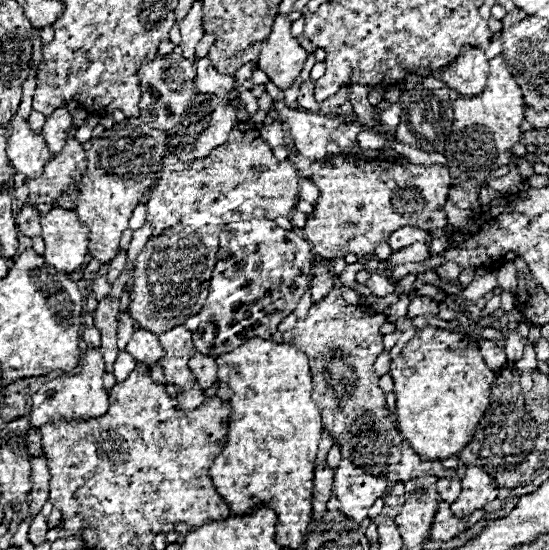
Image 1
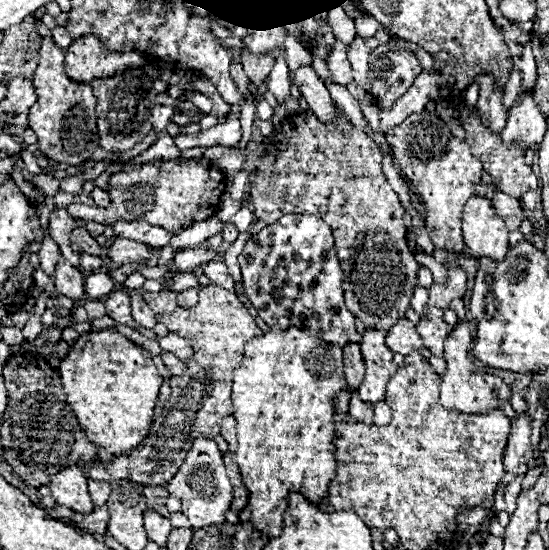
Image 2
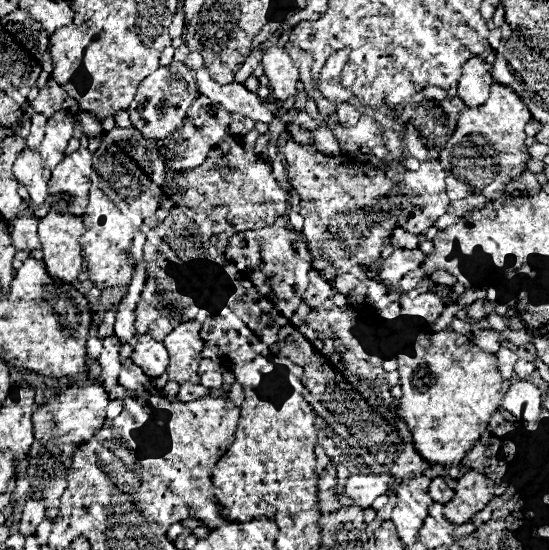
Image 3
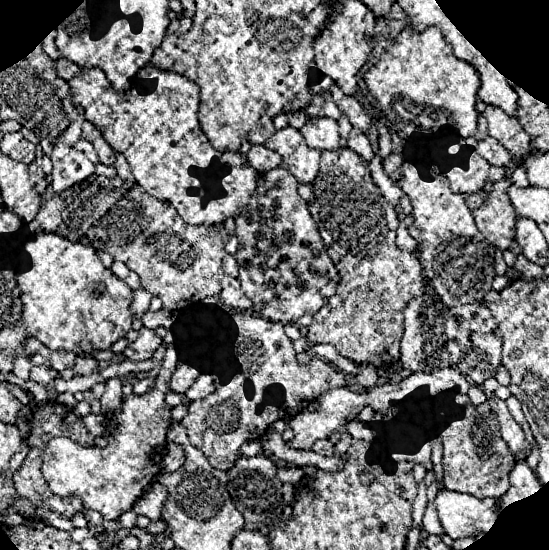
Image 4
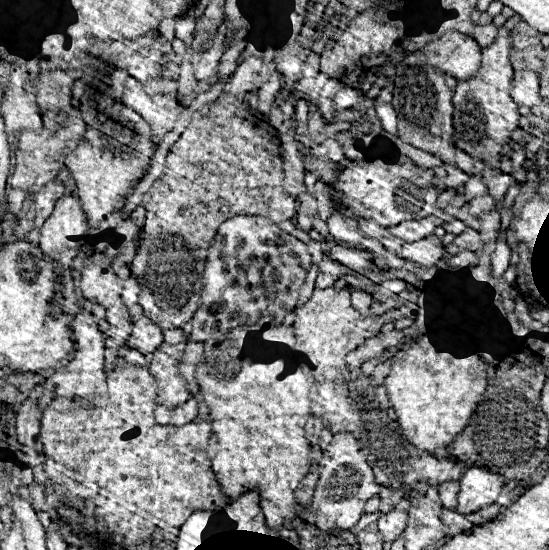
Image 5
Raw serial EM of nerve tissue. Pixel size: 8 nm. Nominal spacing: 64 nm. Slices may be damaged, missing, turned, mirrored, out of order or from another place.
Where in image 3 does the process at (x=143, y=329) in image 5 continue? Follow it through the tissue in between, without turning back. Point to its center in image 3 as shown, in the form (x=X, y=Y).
(x=150, y=354)

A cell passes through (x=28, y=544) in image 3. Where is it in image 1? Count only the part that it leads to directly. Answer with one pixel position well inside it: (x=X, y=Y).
(x=38, y=532)

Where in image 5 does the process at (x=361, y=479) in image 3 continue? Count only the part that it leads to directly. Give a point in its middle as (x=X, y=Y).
(x=346, y=482)

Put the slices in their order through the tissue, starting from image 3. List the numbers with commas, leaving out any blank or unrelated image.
3, 4, 1, 2, 5

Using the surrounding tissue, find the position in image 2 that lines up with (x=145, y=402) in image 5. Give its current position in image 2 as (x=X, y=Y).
(x=403, y=402)

